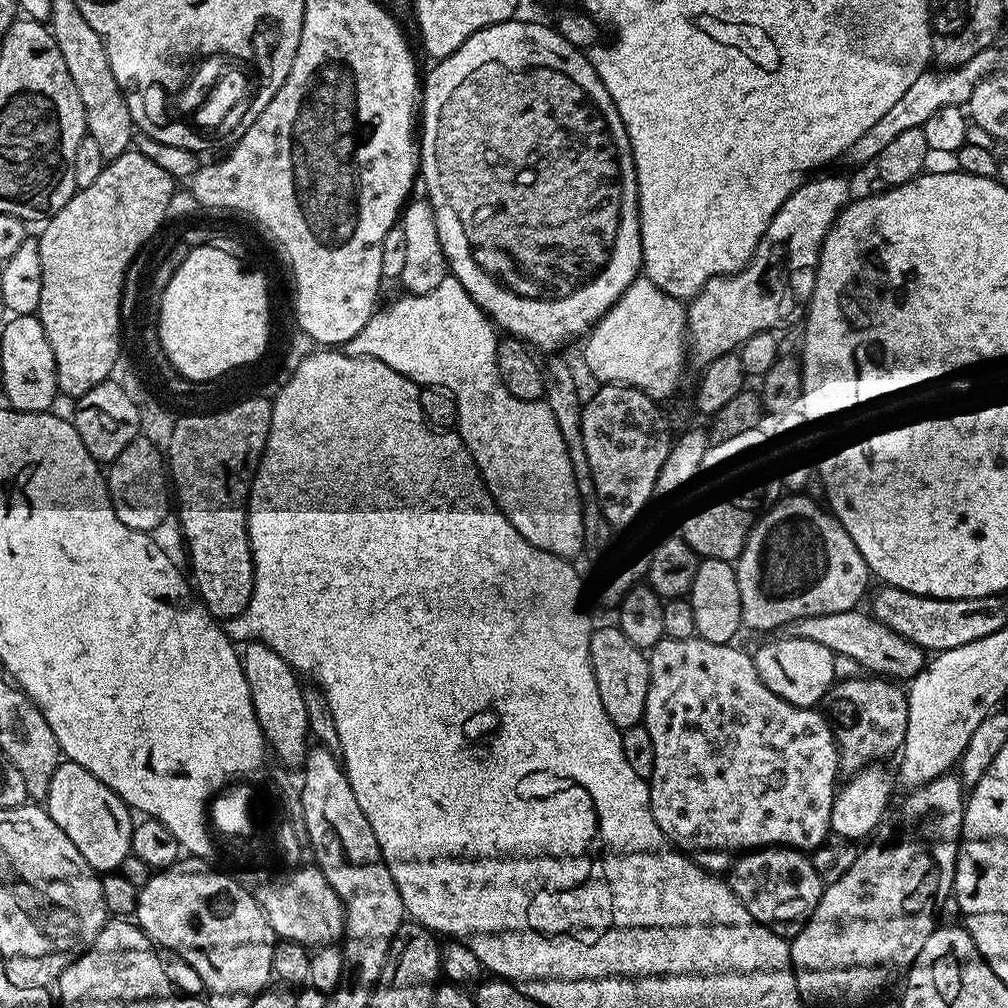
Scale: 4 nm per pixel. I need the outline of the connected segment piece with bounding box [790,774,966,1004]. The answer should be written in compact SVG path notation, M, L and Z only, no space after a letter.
M945 774L926 784L921 784L909 792L912 793L900 805L898 805L899 803L895 805L896 813L894 813L894 808L891 815L881 823L875 835L863 845L865 848L861 847L857 851L854 866L850 866L850 870L846 870L846 874L843 874L842 878L838 878L836 882L825 887L814 914L810 914L807 922L800 927L800 933L791 937L792 969L801 1000L805 1002L817 1000L820 1004L860 1004L863 1000L878 995L883 988L890 987L895 980L900 982L907 977L912 963L916 961L918 954L922 954L922 946L926 946L926 938L930 938L932 931L937 928L940 904L946 897L953 895L956 883L956 856L960 852L960 831L964 825L966 789L960 783L959 775Z

